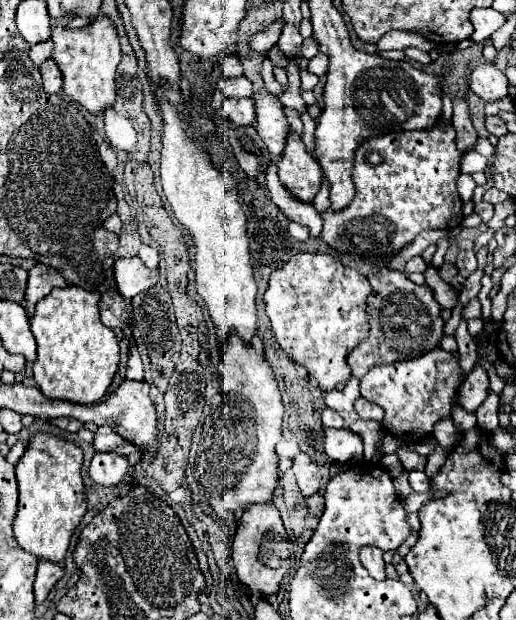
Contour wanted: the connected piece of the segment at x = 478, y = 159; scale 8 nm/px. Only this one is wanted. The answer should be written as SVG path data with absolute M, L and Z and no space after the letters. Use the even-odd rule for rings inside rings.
M472 150L463 155L460 171L461 173L473 174L475 172L483 172L486 166L489 163L493 163L495 161L495 156L491 156L490 158L486 158L481 154L477 153L475 150Z

